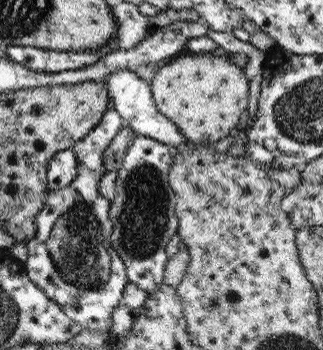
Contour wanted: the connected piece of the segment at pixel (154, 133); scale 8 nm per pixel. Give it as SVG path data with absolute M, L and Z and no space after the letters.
M118 69L110 72L108 76L104 76L101 82L108 89L110 107L119 114L124 121L124 125L130 127L134 134L148 136L152 139L156 138L163 144L171 145L172 147L176 147L178 144L186 141L182 137L182 133L178 133L176 125L158 112L153 104L149 83L140 79L134 71Z

